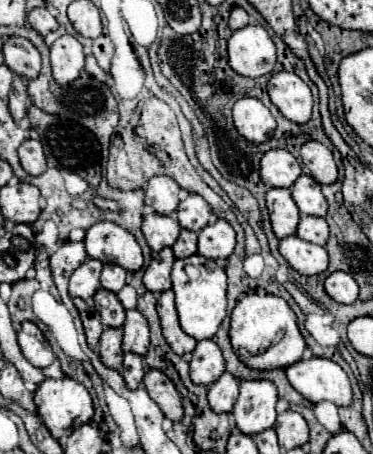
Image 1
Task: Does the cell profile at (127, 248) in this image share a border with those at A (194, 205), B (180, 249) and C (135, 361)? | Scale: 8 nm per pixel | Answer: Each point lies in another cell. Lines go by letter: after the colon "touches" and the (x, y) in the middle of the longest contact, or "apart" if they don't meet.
A: apart
B: apart
C: apart

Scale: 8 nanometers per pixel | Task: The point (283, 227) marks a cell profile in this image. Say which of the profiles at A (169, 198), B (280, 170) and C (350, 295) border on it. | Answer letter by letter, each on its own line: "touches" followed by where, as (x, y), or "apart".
A: apart
B: touches (278, 187)
C: apart

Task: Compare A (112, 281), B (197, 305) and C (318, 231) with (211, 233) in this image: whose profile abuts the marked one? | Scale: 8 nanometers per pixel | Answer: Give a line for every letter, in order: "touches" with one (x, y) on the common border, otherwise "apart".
A: apart
B: touches (207, 257)
C: apart

